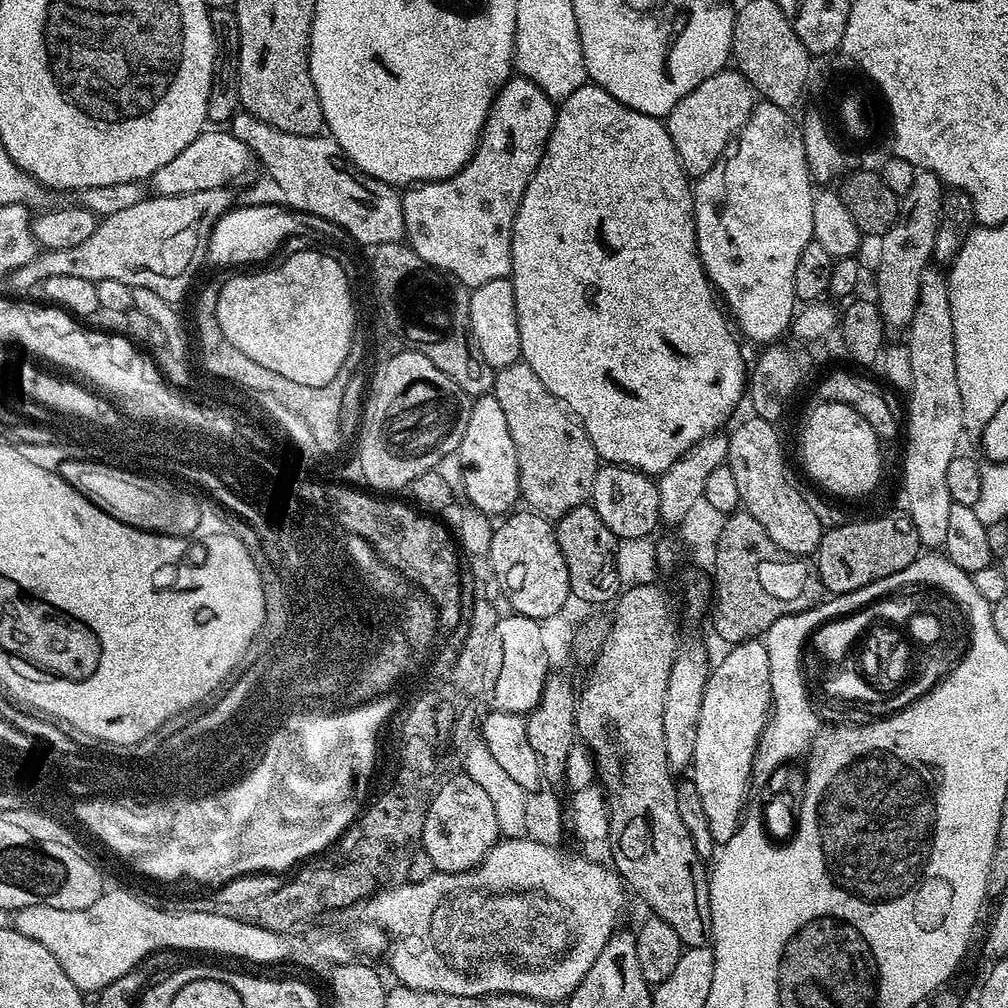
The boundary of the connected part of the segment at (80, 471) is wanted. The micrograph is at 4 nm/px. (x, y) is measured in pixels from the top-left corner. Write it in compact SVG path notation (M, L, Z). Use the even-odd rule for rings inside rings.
M64 458L58 467L58 475L63 478L69 486L76 492L82 493L91 504L97 504L106 514L110 514L118 522L127 521L129 524L141 524L141 527L152 529L156 526L156 530L160 528L174 528L168 524L168 520L172 520L172 510L178 512L176 504L180 500L180 492L174 492L174 500L166 500L168 504L164 506L164 500L150 500L150 498L140 498L136 500L136 492L132 492L132 471L127 468L112 467L108 462L97 462L95 459L73 459Z

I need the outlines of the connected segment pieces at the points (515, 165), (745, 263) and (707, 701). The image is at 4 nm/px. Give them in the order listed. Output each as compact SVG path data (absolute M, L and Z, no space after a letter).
M516 74L511 80L507 80L502 86L502 90L496 95L496 100L492 104L490 114L484 123L484 129L480 135L480 141L476 147L476 152L472 156L470 162L466 162L466 166L462 170L458 170L450 178L445 180L430 180L427 184L418 184L409 187L402 196L402 210L404 211L404 230L406 233L406 243L408 247L414 249L418 254L418 258L422 258L425 265L429 269L437 268L437 273L447 274L452 277L457 285L465 284L468 290L482 286L486 282L494 282L495 280L506 280L512 275L512 227L514 226L514 218L518 214L518 206L522 202L522 194L526 190L526 186L530 182L530 178L534 174L534 170L538 166L538 162L542 158L542 154L548 145L548 139L552 133L552 127L556 121L557 105L550 99L547 94L539 88L532 80Z
M760 102L753 107L748 121L740 127L731 144L726 146L726 150L710 166L710 170L705 176L699 177L695 181L692 189L692 205L696 215L696 245L700 251L700 261L704 263L704 270L708 273L709 280L712 281L715 291L722 297L723 303L728 303L727 311L732 311L731 319L736 319L735 327L740 327L739 335L745 341L753 340L759 346L771 345L779 341L780 335L784 331L788 332L794 320L794 313L798 308L796 291L794 290L794 270L798 267L798 257L802 255L802 250L812 241L812 231L814 230L814 206L812 198L814 195L814 181L808 173L808 159L806 158L806 146L804 145L804 134L799 123L792 121L793 113L787 108L779 108L767 102Z
M759 639L745 640L729 647L717 668L711 669L704 687L702 710L698 718L698 742L690 765L690 778L698 786L710 834L722 846L734 838L745 811L744 793L748 779L753 779L752 763L756 743L764 733L764 725L772 707L770 658L767 643Z

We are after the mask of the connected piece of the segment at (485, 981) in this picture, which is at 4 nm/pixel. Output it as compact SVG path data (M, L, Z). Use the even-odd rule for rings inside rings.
M504 838L488 851L486 858L479 866L471 868L468 872L433 871L432 876L418 881L417 884L397 883L395 886L388 886L377 891L363 905L363 907L365 906L363 919L382 926L390 937L390 948L393 948L392 968L396 971L397 978L400 979L397 981L403 987L414 990L430 990L459 996L487 998L494 992L509 992L549 1002L567 1001L582 982L586 970L590 970L590 966L594 966L598 954L602 954L602 946L606 946L608 939L617 931L616 923L619 922L620 911L624 908L626 885L607 863L605 863L606 865L591 864L584 856L559 856L556 851L557 849L553 846L542 845L529 838Z

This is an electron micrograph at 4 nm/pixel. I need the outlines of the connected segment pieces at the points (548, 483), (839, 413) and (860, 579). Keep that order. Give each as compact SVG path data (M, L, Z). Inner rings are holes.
M517 362L499 369L492 384L491 395L498 398L502 414L506 414L506 426L510 426L510 438L514 438L514 454L518 462L520 496L527 507L547 520L557 521L570 510L581 507L591 497L594 474L598 467L598 457L590 438L583 427L566 411L565 405L542 386L538 374L530 366Z
M817 403L817 408L808 412L804 420L804 429L800 432L800 456L804 459L804 468L812 480L817 480L828 492L836 496L868 496L880 484L880 475L884 472L884 456L880 453L882 442L870 430L870 422L858 414L858 410L850 410L850 406Z
M892 510L892 512L888 512L885 516L876 516L873 520L856 520L853 524L840 524L837 528L830 527L823 533L821 538L820 547L816 549L814 553L814 563L816 565L816 569L820 572L820 580L824 583L825 589L829 593L839 594L841 592L849 592L850 590L858 590L862 586L866 586L870 582L874 582L878 578L886 578L890 574L898 574L898 570L906 570L906 566L910 566L915 562L918 553L921 551L922 545L919 540L918 530L914 522L911 521L910 517L907 515L905 511Z

